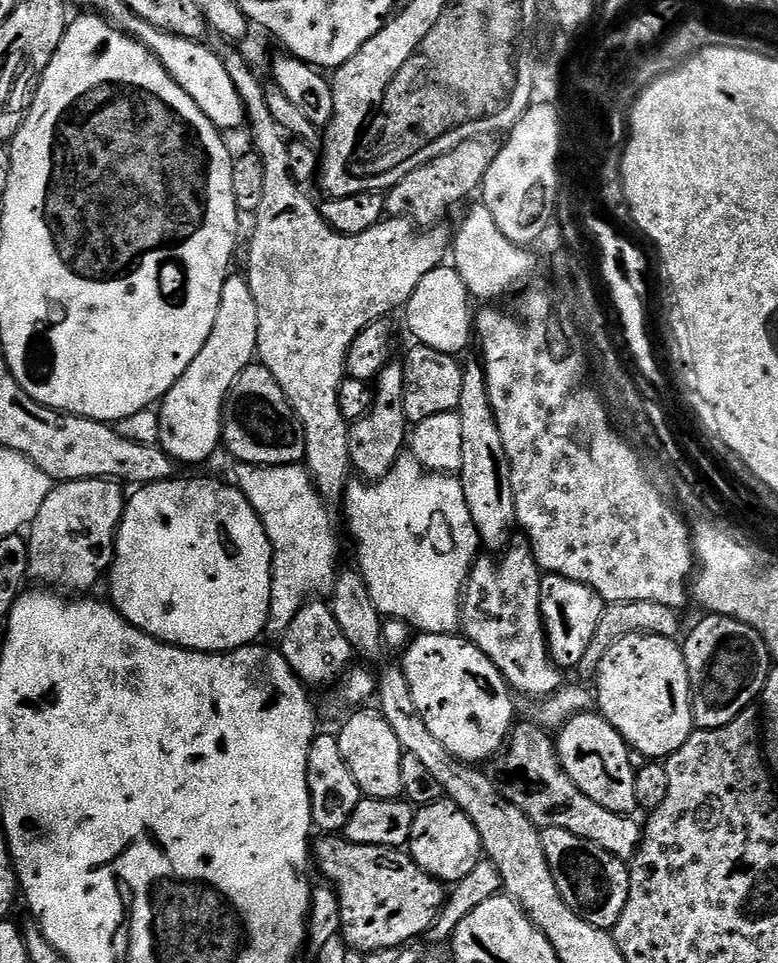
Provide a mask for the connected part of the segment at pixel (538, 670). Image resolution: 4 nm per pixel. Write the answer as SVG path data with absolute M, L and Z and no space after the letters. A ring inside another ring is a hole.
M509 543L503 549L504 557L501 560L491 560L490 557L484 556L488 554L477 555L476 560L472 564L472 570L468 573L468 581L464 584L464 592L460 595L460 627L464 639L469 640L474 646L478 646L478 650L482 650L482 654L486 654L486 658L490 658L490 662L494 662L494 666L502 674L502 678L512 689L513 693L524 696L540 696L539 698L547 698L552 693L557 692L562 686L562 670L550 658L550 650L546 642L546 634L544 633L544 623L542 622L542 610L540 609L540 577L542 575L538 562L534 558L531 547L527 543L521 544Z

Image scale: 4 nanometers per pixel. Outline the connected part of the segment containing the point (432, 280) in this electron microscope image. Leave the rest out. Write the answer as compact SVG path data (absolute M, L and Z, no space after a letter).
M441 266L430 270L418 286L414 286L414 294L410 294L402 315L408 319L408 328L412 331L412 340L425 344L434 350L442 350L442 354L459 357L460 352L468 348L468 342L474 338L474 307L468 295L466 282L457 274L455 267Z

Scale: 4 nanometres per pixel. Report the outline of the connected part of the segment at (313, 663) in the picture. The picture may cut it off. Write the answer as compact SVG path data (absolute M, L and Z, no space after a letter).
M312 598L304 603L278 644L278 651L286 658L294 674L308 686L328 684L335 676L343 677L354 657L350 642L342 634L342 626L338 626L338 618L334 618L331 607L320 600L323 599Z

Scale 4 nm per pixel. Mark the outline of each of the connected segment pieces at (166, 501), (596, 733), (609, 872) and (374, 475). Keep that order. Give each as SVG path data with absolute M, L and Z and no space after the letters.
M196 476L193 480L160 480L157 484L146 484L135 489L127 497L124 505L124 517L120 529L116 532L116 554L112 558L110 575L107 577L108 588L112 591L110 603L116 611L126 618L138 630L147 636L161 640L164 644L173 644L176 648L191 648L194 652L233 652L247 644L257 643L265 635L270 614L270 590L272 589L272 547L264 524L258 518L254 506L231 483L223 484L220 480L207 480Z
M595 711L580 712L560 725L555 742L560 765L586 798L611 812L632 814L637 811L634 798L636 769L630 766L630 749L622 734L618 734L608 720Z
M546 828L541 831L540 837L546 862L550 866L550 874L554 874L554 886L558 886L558 894L562 894L566 906L570 906L570 910L574 910L582 919L590 922L590 926L609 930L615 928L618 918L622 918L622 910L626 910L626 898L630 894L629 865L614 854L602 850L602 846L594 846L594 842L578 838L566 830Z
M390 362L376 375L372 405L362 418L348 425L350 462L357 473L361 472L368 482L381 480L394 466L396 459L406 448L410 436L410 425L406 418L406 374L403 363Z

